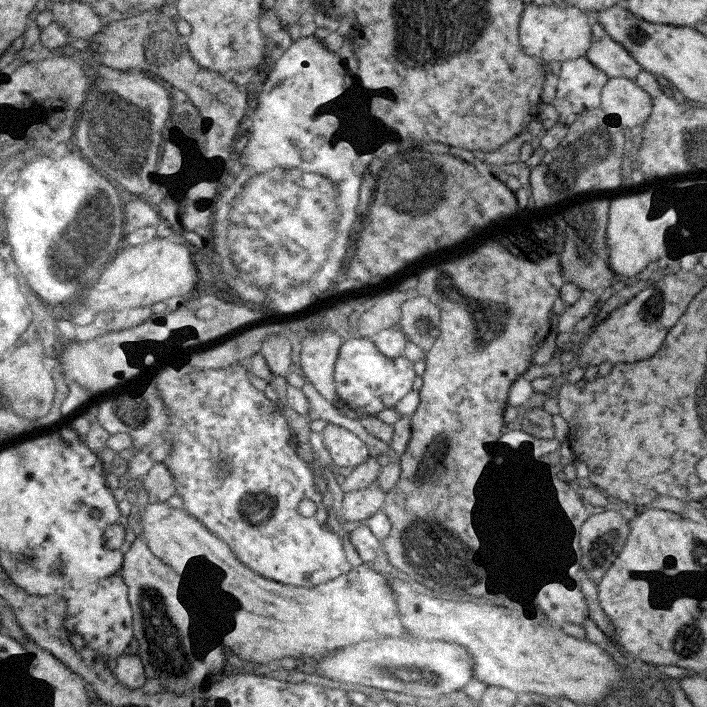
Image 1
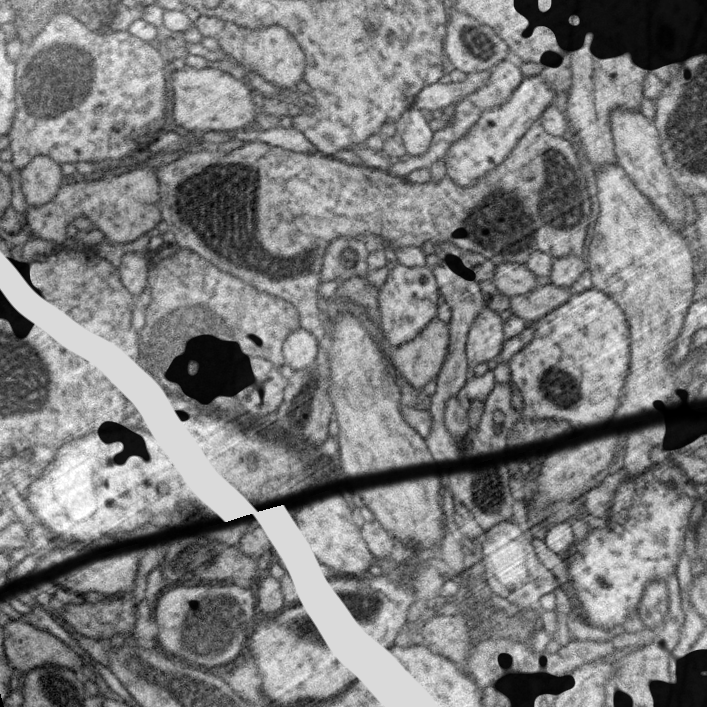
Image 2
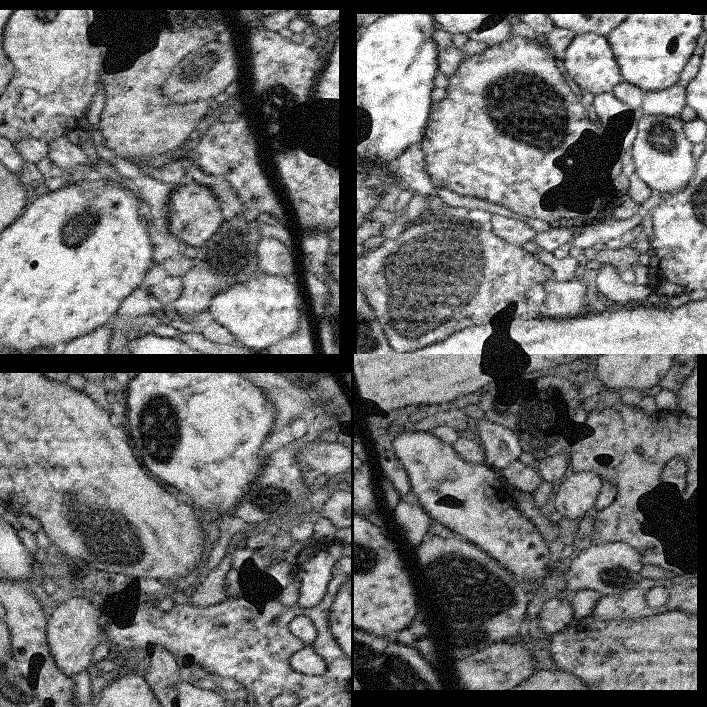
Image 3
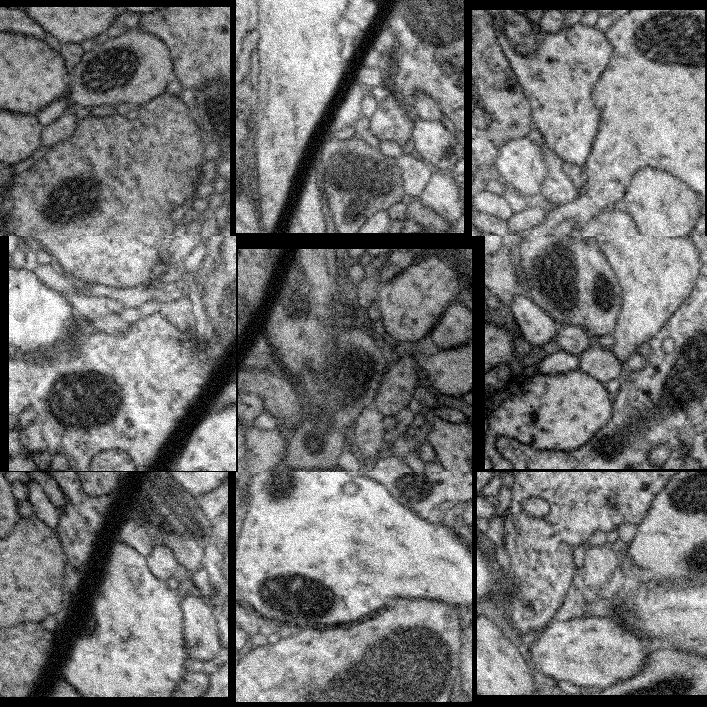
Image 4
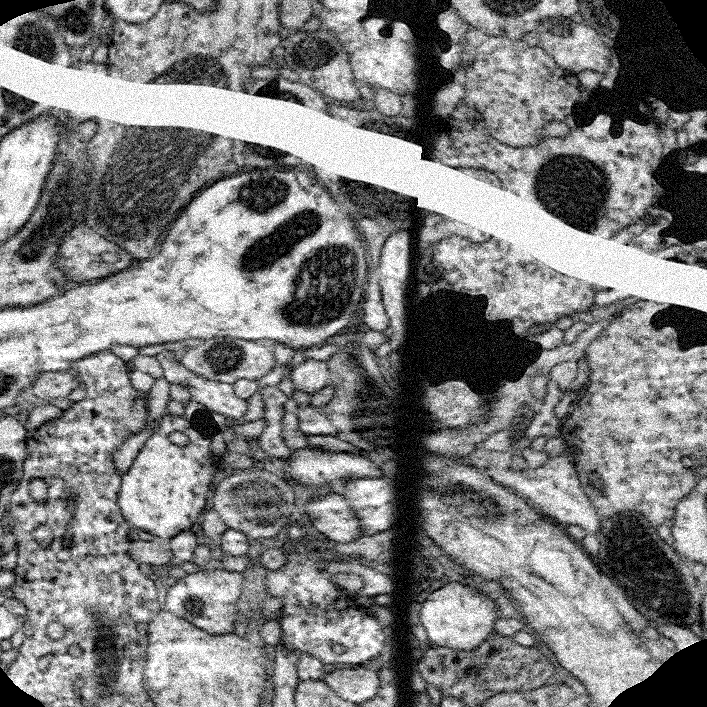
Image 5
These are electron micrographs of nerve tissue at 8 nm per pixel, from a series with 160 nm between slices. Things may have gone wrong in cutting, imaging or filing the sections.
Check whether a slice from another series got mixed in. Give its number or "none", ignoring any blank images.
none

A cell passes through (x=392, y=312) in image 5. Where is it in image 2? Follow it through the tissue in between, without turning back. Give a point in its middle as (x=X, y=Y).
(x=325, y=525)

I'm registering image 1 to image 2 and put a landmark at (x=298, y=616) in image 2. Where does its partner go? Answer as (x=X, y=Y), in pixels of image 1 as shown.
(x=115, y=238)

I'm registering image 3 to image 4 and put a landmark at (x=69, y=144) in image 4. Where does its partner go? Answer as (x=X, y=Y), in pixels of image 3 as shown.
(x=595, y=106)

